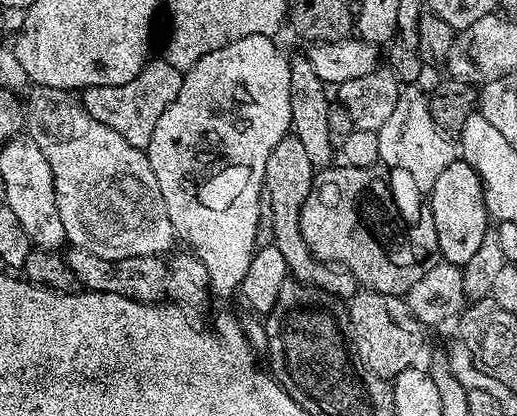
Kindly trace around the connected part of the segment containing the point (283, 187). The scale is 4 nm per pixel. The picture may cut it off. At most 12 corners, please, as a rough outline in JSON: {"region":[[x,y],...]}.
{"region":[[294,134],[266,162],[273,245],[299,283],[339,301],[360,289],[347,267],[312,261],[300,209],[315,174]]}

